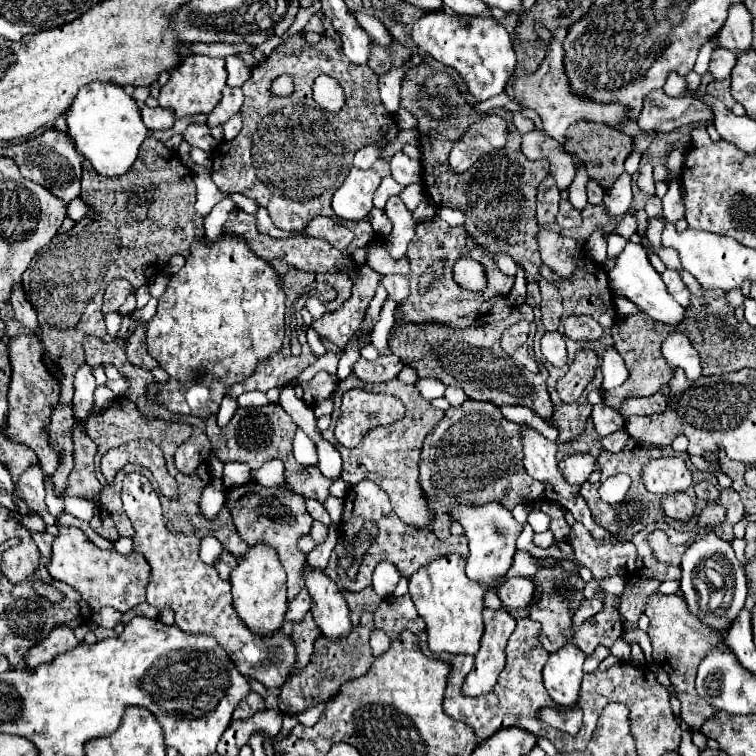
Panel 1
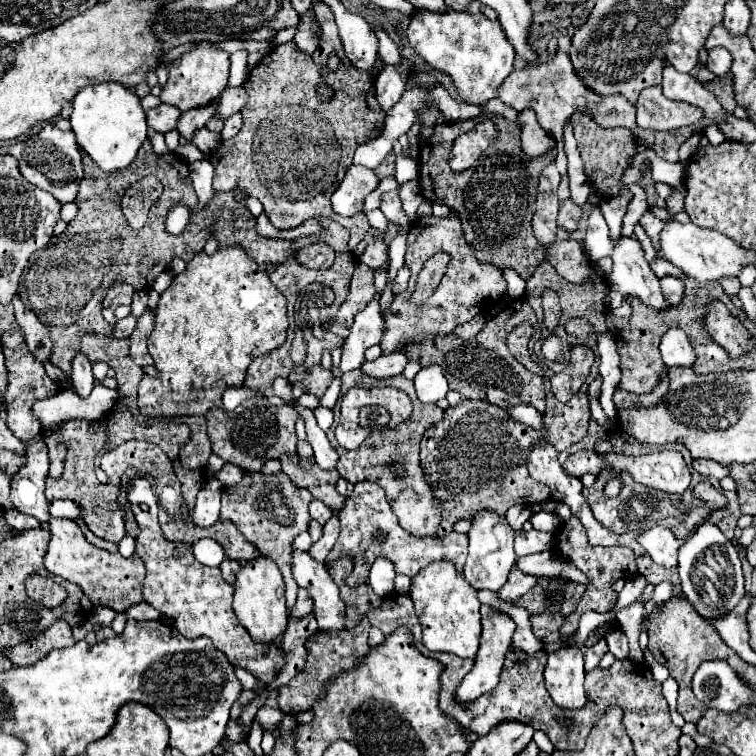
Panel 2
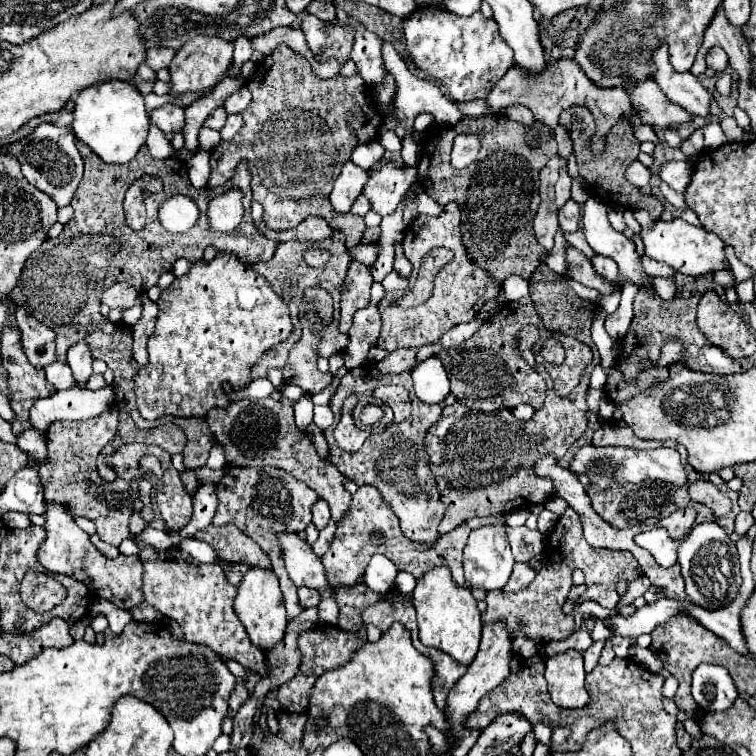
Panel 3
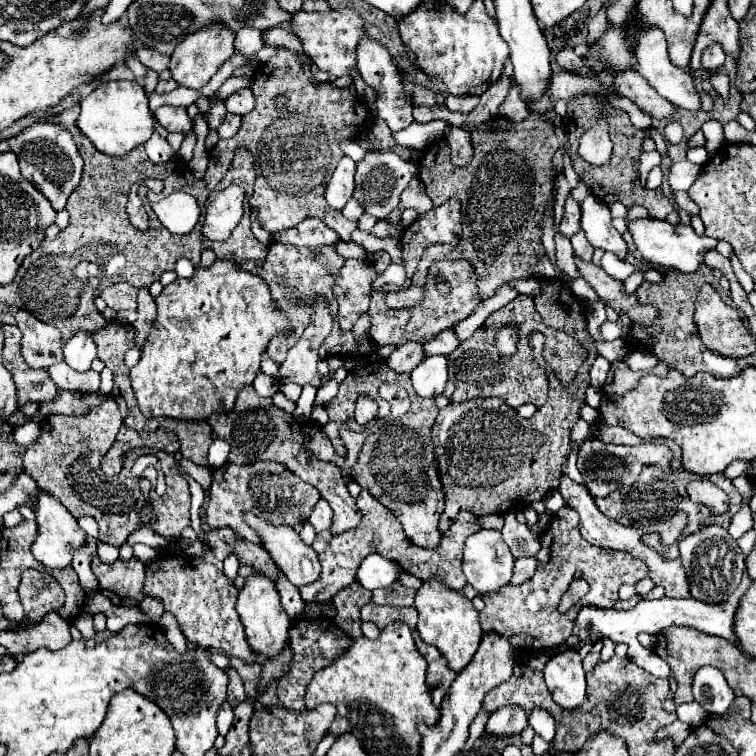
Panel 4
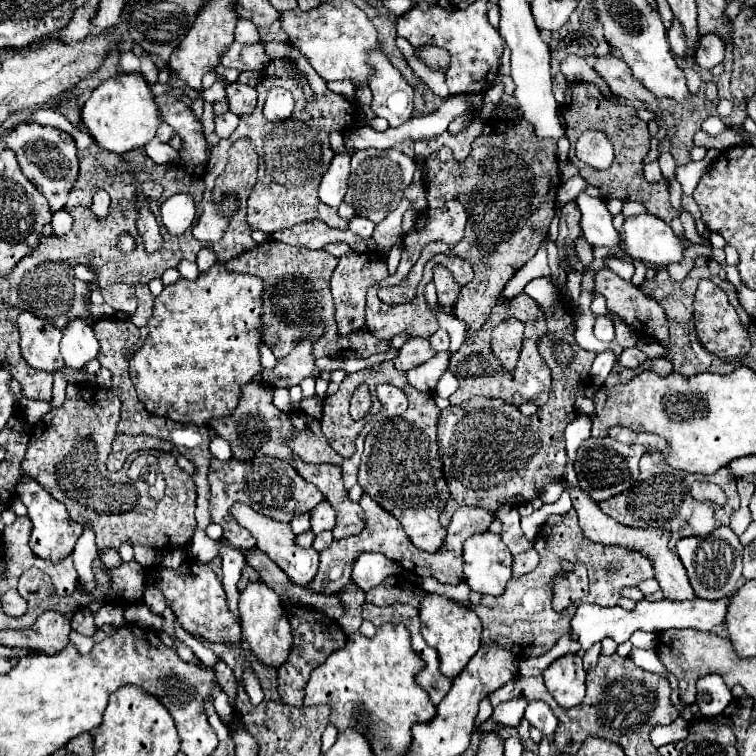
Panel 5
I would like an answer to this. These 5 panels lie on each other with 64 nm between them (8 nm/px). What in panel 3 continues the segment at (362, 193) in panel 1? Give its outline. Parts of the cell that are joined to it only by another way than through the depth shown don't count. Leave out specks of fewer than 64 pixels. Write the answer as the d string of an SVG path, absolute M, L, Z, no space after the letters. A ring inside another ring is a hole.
M346 162L342 168L342 174L338 176L334 190L330 194L330 202L332 202L334 210L342 212L342 214L350 212L354 200L362 194L366 182L368 182L368 170L356 166L352 162Z

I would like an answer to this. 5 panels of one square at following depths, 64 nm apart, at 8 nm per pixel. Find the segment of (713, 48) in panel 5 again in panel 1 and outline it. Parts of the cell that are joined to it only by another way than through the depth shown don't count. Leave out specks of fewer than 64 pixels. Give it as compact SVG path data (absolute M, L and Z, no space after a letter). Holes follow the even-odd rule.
M716 50L710 60L710 74L716 80L726 80L730 78L734 64L736 64L736 54L730 54L728 50Z

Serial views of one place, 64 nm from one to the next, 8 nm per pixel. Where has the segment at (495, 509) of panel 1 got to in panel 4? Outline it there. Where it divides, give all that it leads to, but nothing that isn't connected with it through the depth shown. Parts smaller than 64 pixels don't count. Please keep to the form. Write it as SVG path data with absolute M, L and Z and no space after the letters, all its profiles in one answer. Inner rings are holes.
M478 530L464 544L462 570L466 580L480 592L494 592L512 578L514 556L498 530Z

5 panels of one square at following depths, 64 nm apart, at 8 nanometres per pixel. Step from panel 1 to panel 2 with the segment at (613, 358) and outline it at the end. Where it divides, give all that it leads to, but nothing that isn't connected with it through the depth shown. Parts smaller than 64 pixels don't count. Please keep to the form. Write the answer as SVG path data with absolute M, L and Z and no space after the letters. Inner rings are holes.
M612 334L598 336L598 352L600 352L600 376L602 376L602 394L600 404L606 412L606 416L616 416L618 410L614 406L612 394L620 382L620 356L616 350L616 342Z

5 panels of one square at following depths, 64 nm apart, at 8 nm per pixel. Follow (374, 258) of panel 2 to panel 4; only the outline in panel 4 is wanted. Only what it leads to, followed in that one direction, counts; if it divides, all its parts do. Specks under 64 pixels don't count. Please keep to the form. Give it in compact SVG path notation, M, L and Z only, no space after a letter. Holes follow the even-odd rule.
M338 242L338 252L344 254L344 258L356 258L356 260L370 260L372 254L368 250L364 250L362 246L354 244L354 242Z

